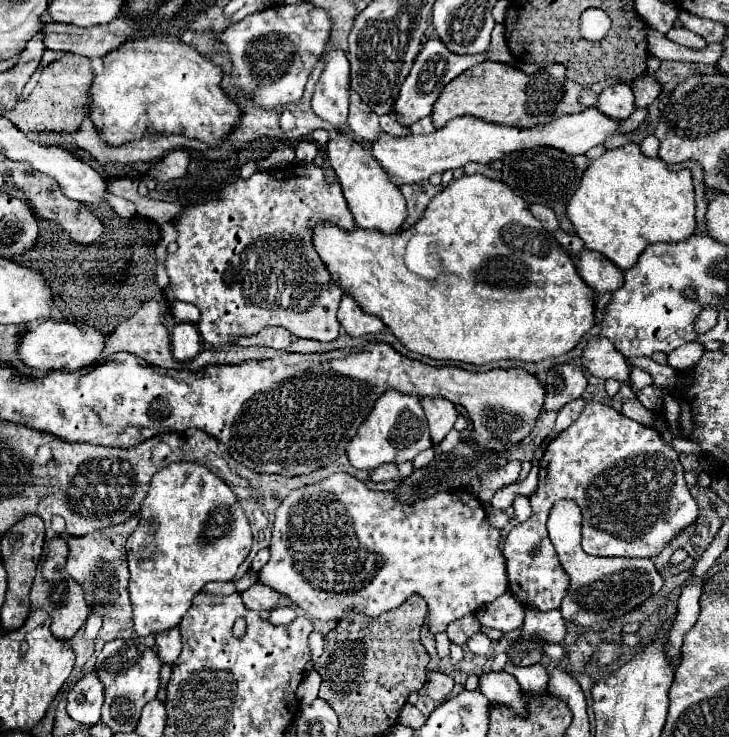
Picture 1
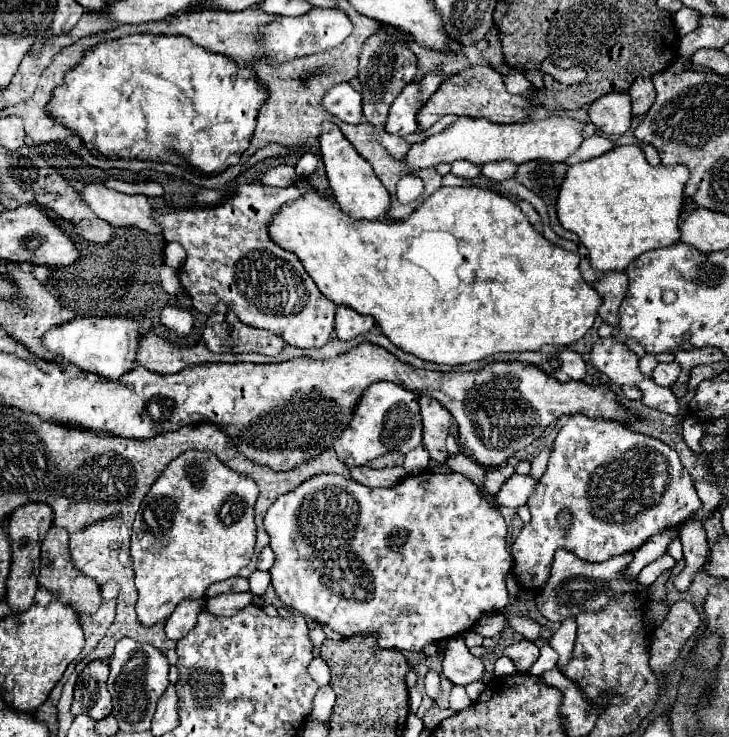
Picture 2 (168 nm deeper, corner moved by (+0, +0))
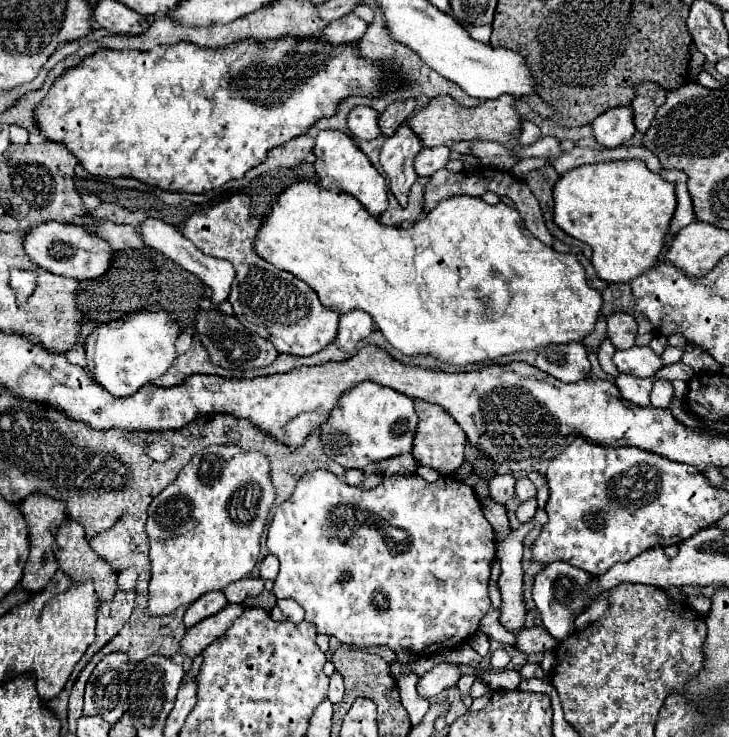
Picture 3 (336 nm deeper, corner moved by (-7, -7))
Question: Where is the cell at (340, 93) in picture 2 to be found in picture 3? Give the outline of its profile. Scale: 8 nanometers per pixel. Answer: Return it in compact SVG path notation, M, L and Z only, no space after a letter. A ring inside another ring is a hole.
M357 106L349 114L349 130L361 140L375 140L381 136L377 122L379 122L379 112L365 106Z

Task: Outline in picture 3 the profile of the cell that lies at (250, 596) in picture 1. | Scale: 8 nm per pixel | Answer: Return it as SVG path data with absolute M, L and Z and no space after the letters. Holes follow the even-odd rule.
M229 604L229 608L223 608L223 612L217 612L217 616L209 616L209 620L201 620L201 624L187 628L185 636L181 638L181 654L197 658L215 638L223 636L223 632L229 628L229 624L233 624L237 616L241 616L241 612L241 604Z

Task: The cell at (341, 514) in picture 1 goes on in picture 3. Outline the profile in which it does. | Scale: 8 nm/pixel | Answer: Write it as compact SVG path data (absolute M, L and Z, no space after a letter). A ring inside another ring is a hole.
M329 470L307 472L297 482L297 488L291 494L291 498L287 498L275 510L273 522L271 522L269 532L267 532L267 548L281 562L279 574L275 578L273 594L277 598L293 598L295 602L299 602L301 608L305 610L305 620L315 624L319 634L335 636L339 642L349 644L349 646L357 646L357 648L383 646L383 648L389 648L393 652L405 650L405 652L413 652L413 654L421 654L421 656L435 654L441 646L457 648L463 642L467 642L467 638L477 632L479 620L483 618L483 614L491 608L489 572L491 572L491 562L495 558L495 530L487 522L487 518L483 516L481 504L475 496L473 488L467 486L465 482L459 482L459 480L453 480L453 478L447 480L443 476L441 480L429 484L429 482L421 480L421 476L417 476L417 474L411 474L411 476L393 474L391 478L387 478L377 488L361 490L361 488L345 484L341 478L337 478Z

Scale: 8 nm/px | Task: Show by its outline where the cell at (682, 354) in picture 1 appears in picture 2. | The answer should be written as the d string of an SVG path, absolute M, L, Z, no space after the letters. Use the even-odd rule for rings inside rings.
M672 361L672 363L658 363L656 369L654 369L654 373L652 373L652 379L654 379L658 385L670 387L670 385L678 379L680 371L682 371L682 367L680 367L680 363L676 363L676 361Z

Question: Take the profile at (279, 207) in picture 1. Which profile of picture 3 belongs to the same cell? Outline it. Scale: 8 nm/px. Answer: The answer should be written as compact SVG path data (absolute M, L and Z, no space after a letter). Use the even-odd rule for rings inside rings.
M233 194L231 198L189 216L185 224L185 238L193 240L197 248L209 256L233 262L237 276L231 286L229 302L237 320L251 332L271 340L277 352L291 356L309 356L333 342L337 334L339 314L321 306L317 294L293 274L275 268L253 252L255 232L261 218L251 218L249 196Z

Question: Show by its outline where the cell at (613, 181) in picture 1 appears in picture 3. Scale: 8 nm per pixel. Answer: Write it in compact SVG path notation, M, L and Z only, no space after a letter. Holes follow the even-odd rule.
M615 160L589 166L577 166L559 176L553 186L553 222L569 236L585 242L593 250L593 266L605 282L631 282L657 264L665 246L669 220L675 212L675 184L649 172L643 160Z

